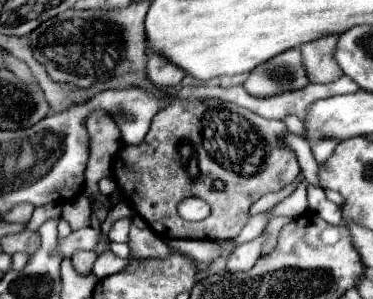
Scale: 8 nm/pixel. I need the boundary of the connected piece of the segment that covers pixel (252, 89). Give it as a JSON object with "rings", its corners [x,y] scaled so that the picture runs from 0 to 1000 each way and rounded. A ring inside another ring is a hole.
{"rings":[[[772,167],[761,181],[745,181],[745,194],[724,194],[718,207],[686,221],[665,268],[654,274],[654,294],[676,321],[718,321],[718,314],[751,314],[756,301],[794,301],[826,281],[804,167]]]}

